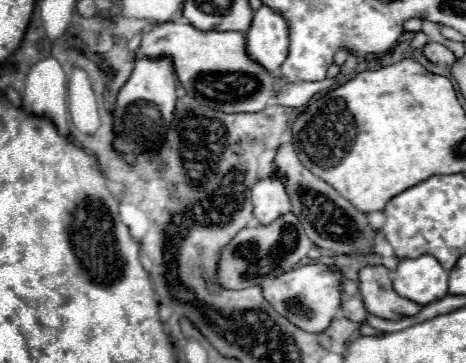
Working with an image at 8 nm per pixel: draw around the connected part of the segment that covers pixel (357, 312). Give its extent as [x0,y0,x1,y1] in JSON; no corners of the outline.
[341,296,367,322]

